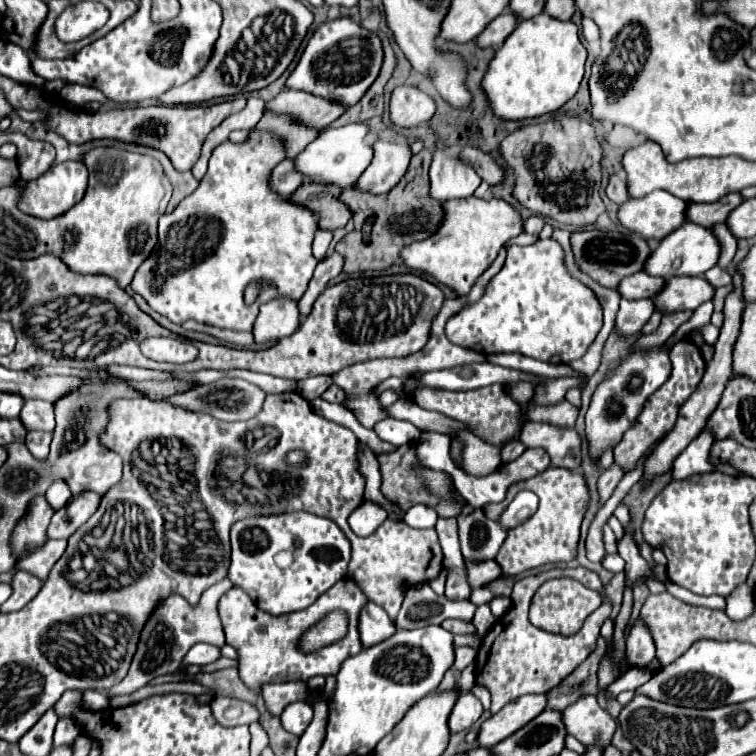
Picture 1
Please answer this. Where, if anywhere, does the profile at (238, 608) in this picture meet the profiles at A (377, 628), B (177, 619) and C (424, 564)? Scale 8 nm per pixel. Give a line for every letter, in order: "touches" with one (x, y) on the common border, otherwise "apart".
A: touches (357, 622)
B: touches (219, 615)
C: touches (359, 586)

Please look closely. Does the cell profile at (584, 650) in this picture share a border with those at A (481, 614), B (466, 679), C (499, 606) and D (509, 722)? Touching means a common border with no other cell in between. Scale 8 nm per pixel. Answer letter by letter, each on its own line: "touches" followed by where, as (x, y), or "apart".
A: touches (489, 629)
B: touches (475, 671)
C: touches (506, 610)
D: touches (517, 699)

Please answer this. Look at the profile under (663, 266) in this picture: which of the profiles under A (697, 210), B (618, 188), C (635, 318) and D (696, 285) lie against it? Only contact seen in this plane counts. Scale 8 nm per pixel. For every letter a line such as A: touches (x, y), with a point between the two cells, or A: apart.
A: touches (698, 224)
B: apart
C: apart
D: touches (683, 275)

